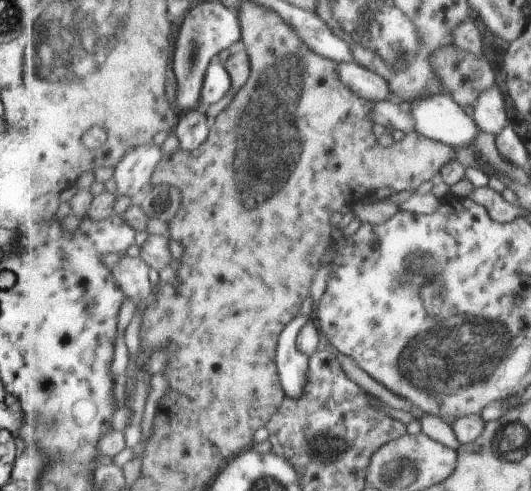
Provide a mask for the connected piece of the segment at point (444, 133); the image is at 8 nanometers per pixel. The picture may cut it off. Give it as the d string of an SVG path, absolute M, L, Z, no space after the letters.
M449 93L420 98L409 106L415 131L454 148L470 146L481 130Z

